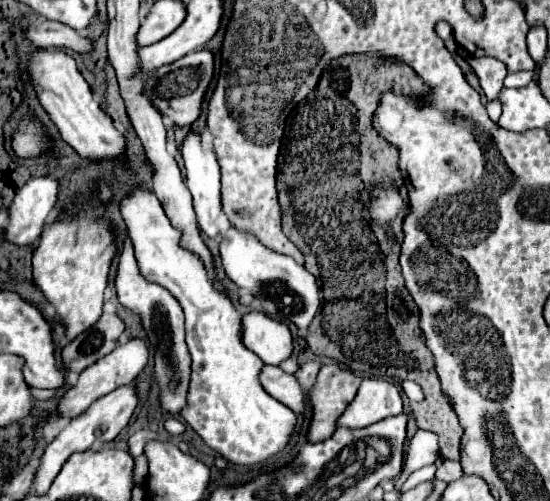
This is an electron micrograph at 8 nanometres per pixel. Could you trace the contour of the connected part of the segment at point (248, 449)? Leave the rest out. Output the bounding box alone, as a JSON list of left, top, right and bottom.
[120,184,296,466]

